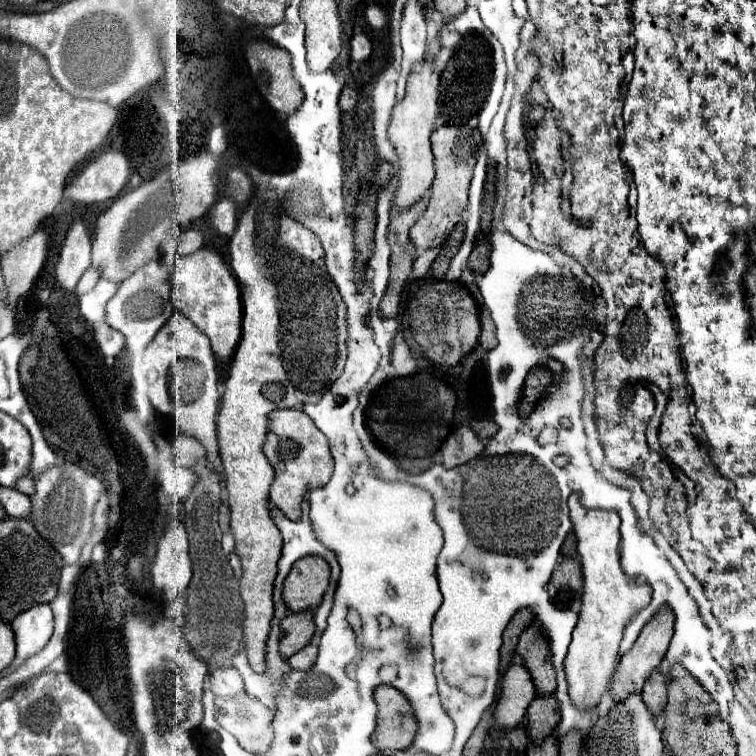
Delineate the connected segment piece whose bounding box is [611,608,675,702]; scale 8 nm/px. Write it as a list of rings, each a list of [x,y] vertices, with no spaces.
[[[669,608],[661,610],[659,614],[653,616],[651,622],[645,624],[645,628],[641,630],[637,642],[633,644],[633,648],[621,656],[619,664],[617,664],[617,672],[613,676],[613,702],[623,702],[625,698],[629,698],[633,692],[641,692],[647,678],[651,676],[653,670],[659,668],[667,648],[669,648],[669,640],[671,640],[671,634],[673,634],[673,612]]]

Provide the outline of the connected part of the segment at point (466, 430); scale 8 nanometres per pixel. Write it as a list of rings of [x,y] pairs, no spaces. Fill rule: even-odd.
[[[469,426],[457,428],[447,442],[443,444],[443,466],[445,468],[457,468],[461,464],[467,464],[471,458],[479,456],[483,452],[483,442],[475,436],[475,432]]]

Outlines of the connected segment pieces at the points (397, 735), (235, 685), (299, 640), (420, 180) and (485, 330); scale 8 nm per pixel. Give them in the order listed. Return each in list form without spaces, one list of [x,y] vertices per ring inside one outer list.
[[[387,684],[377,686],[373,698],[377,704],[377,728],[371,734],[373,746],[381,752],[409,748],[417,722],[407,698]]]
[[[219,668],[209,674],[209,690],[217,696],[235,696],[245,688],[241,674],[235,668]]]
[[[297,612],[289,614],[281,620],[281,632],[283,638],[279,642],[279,652],[283,658],[293,656],[301,648],[305,648],[315,632],[315,626],[311,626],[311,616],[313,612]]]
[[[417,62],[409,74],[405,96],[401,102],[395,104],[391,122],[389,122],[389,142],[395,148],[395,154],[399,158],[399,184],[395,190],[393,208],[397,212],[411,208],[419,198],[425,198],[431,182],[435,178],[433,168],[433,154],[431,154],[431,142],[429,136],[433,132],[433,122],[439,114],[439,72],[435,70],[433,62]]]
[[[482,304],[479,308],[479,318],[481,324],[481,332],[479,336],[479,346],[485,350],[495,348],[495,324],[488,308]]]

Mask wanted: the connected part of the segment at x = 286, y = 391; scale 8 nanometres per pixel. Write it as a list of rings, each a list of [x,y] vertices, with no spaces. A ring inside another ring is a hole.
[[[267,190],[267,192],[255,192],[255,196],[251,198],[249,206],[243,210],[243,214],[239,216],[239,224],[237,224],[237,230],[231,238],[231,244],[229,244],[229,254],[231,254],[231,268],[233,268],[233,274],[239,282],[239,288],[241,288],[241,300],[243,300],[243,332],[241,332],[241,340],[233,352],[233,358],[231,358],[231,372],[229,372],[229,380],[225,382],[225,394],[223,394],[223,404],[221,404],[221,410],[219,410],[219,416],[217,416],[217,438],[219,438],[219,456],[223,460],[223,466],[225,466],[225,488],[227,488],[227,502],[229,502],[229,508],[231,508],[231,530],[233,530],[233,536],[235,536],[235,552],[237,556],[241,558],[241,566],[243,566],[243,578],[241,578],[241,598],[245,602],[245,624],[243,624],[243,642],[245,642],[245,650],[247,650],[247,656],[249,656],[249,662],[251,666],[255,668],[255,672],[265,672],[265,640],[267,640],[267,634],[269,634],[269,622],[273,618],[273,602],[271,602],[271,592],[273,592],[273,580],[275,580],[275,570],[277,570],[277,560],[279,560],[279,546],[281,546],[281,538],[279,538],[279,530],[275,530],[275,524],[271,522],[269,518],[269,506],[267,506],[267,498],[269,498],[269,486],[271,486],[271,480],[273,480],[273,468],[271,464],[267,462],[261,446],[263,446],[263,440],[265,440],[265,434],[267,434],[267,414],[275,408],[291,408],[295,404],[315,404],[319,402],[319,398],[323,396],[323,392],[329,388],[331,382],[335,382],[343,370],[343,364],[345,364],[345,356],[347,356],[347,350],[345,350],[345,338],[347,338],[347,332],[345,332],[345,306],[343,306],[343,300],[339,296],[339,290],[333,286],[327,270],[323,268],[323,248],[321,248],[321,242],[319,238],[315,238],[315,234],[311,230],[307,230],[305,226],[301,226],[299,222],[295,222],[293,218],[289,218],[283,210],[281,210],[281,204],[275,196],[275,192]],[[335,318],[337,318],[337,356],[335,356]]]

